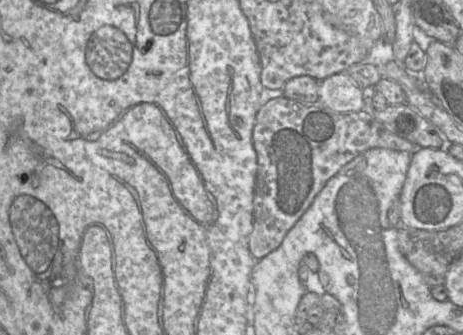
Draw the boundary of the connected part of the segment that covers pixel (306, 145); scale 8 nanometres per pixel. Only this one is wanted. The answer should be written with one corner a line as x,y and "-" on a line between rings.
284,96
272,97
260,108
252,140
257,153
257,179
249,251
256,260
264,258
281,245
286,234
310,207
326,183
355,157
372,148
387,148
409,153
418,149
414,143
394,134
365,110
337,113
320,102
299,102

